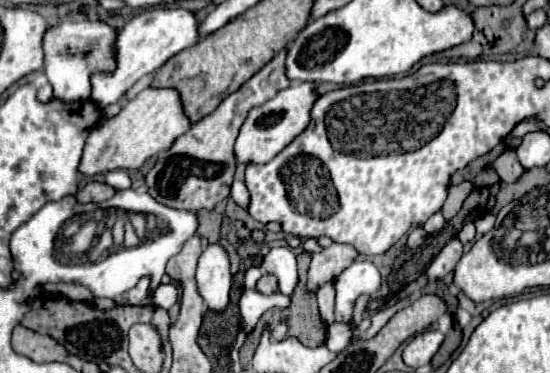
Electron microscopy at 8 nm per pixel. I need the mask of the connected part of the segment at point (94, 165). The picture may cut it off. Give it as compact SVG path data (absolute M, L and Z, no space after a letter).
M146 88L128 100L120 114L104 120L104 124L90 130L78 172L82 176L96 176L112 170L138 170L148 158L156 156L162 150L168 150L174 140L188 128L190 120L186 120L182 112L178 92L172 88Z

